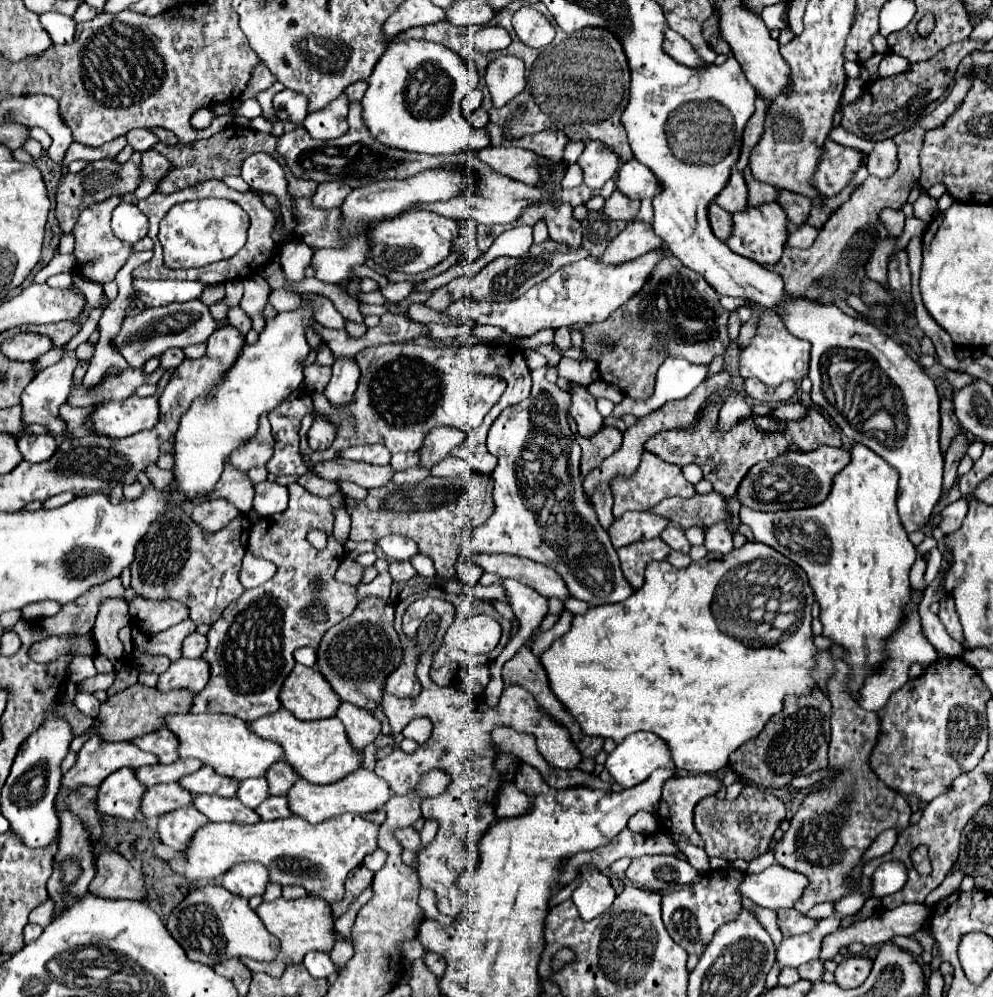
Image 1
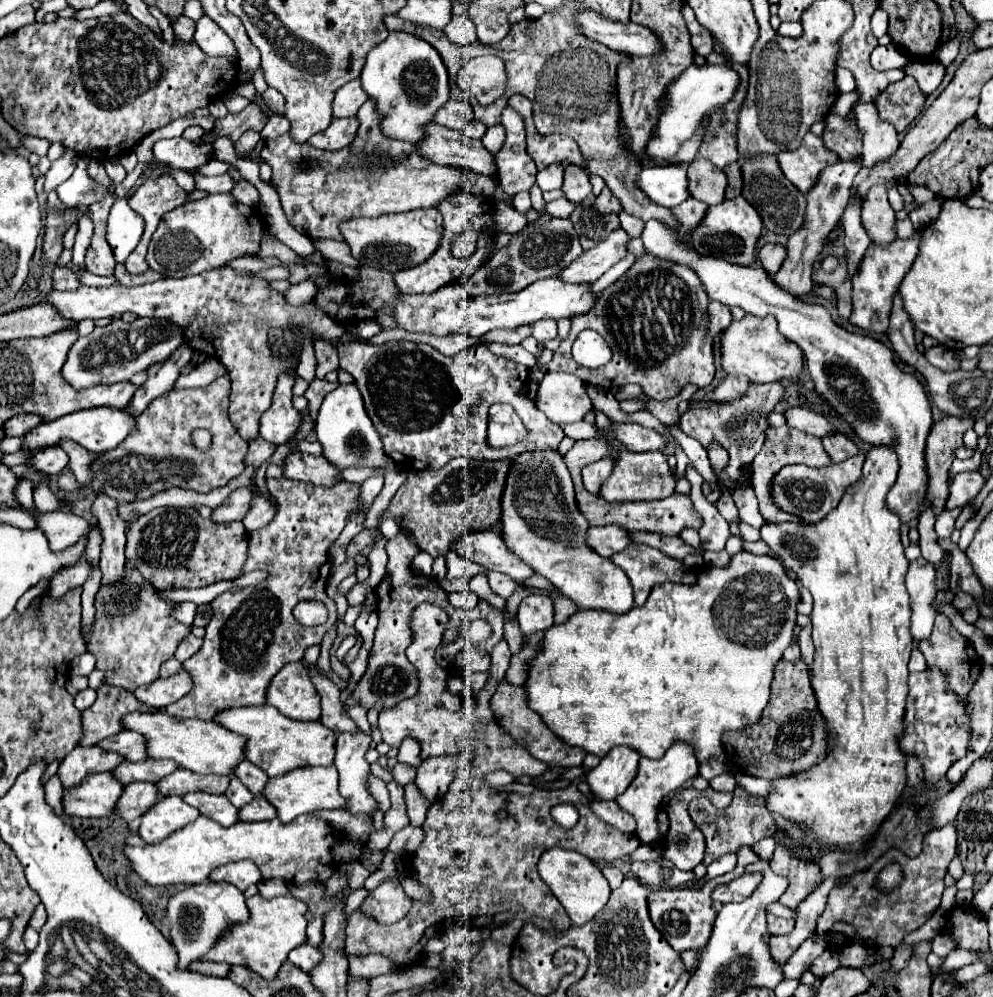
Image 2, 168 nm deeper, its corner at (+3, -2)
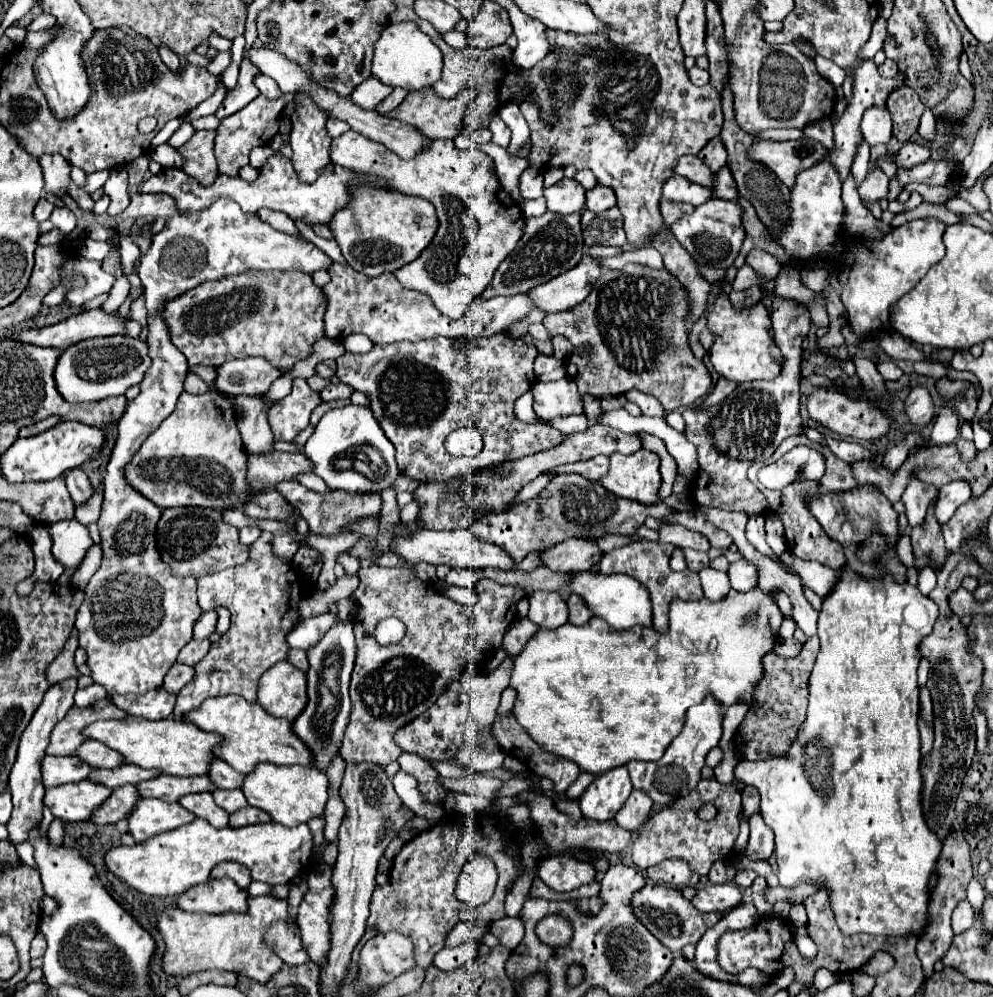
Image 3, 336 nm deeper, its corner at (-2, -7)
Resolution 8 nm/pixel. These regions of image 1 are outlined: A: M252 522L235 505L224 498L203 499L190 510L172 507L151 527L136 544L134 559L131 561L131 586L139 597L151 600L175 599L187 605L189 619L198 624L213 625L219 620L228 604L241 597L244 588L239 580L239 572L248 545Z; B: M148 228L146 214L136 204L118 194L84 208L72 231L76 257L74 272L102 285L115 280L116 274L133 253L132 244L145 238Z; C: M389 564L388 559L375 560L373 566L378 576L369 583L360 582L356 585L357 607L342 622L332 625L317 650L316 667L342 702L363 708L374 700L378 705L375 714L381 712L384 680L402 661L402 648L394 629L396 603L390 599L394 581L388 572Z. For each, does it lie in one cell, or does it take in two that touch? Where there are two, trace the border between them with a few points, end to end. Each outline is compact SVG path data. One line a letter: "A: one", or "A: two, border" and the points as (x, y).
A: two, border (189, 510), (191, 518), (197, 524), (205, 530), (215, 531), (241, 514)
B: two, border (124, 199), (111, 213), (109, 224), (112, 233), (118, 239), (131, 244)
C: two, border (389, 599), (366, 596), (358, 603)

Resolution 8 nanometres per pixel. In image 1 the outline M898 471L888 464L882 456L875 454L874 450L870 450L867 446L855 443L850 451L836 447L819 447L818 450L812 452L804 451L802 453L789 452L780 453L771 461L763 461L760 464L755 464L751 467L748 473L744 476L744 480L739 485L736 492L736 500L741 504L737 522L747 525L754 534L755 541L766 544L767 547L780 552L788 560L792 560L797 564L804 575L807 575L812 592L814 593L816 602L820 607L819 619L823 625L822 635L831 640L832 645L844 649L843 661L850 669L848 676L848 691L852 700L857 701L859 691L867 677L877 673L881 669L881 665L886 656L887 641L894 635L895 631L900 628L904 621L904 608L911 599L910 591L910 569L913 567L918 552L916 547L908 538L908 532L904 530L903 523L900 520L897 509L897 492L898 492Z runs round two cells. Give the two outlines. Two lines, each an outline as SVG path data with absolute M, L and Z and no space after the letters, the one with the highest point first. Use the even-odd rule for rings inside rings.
M855 443L850 453L850 464L835 475L830 496L822 504L777 512L751 510L741 505L736 519L751 529L755 541L780 552L807 575L816 602L821 606L818 618L823 625L822 635L829 638L832 645L844 649L843 661L850 669L847 687L852 700L857 701L867 677L877 673L888 659L887 641L904 621L904 608L911 599L910 569L918 552L898 514L896 498L900 477L896 468L862 444Z
M819 447L812 452L780 453L773 460L755 464L748 470L735 498L742 506L762 512L815 507L830 496L835 475L850 462L850 451L836 447Z

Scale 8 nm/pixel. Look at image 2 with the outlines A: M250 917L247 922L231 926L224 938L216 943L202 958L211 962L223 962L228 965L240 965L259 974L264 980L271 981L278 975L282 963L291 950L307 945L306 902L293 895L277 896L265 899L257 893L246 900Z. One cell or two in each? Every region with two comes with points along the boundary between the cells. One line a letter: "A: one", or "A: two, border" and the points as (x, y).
A: one

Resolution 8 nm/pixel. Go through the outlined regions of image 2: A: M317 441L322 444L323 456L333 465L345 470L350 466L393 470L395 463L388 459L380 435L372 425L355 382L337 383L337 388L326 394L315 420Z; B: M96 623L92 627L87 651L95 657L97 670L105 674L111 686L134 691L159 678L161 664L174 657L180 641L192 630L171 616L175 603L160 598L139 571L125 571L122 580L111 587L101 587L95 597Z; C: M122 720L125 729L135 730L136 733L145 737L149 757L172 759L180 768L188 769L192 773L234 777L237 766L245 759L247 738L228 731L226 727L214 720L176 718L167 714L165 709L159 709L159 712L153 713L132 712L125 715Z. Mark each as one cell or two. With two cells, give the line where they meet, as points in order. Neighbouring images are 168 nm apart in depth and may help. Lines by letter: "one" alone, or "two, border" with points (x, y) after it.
A: one
B: one
C: one

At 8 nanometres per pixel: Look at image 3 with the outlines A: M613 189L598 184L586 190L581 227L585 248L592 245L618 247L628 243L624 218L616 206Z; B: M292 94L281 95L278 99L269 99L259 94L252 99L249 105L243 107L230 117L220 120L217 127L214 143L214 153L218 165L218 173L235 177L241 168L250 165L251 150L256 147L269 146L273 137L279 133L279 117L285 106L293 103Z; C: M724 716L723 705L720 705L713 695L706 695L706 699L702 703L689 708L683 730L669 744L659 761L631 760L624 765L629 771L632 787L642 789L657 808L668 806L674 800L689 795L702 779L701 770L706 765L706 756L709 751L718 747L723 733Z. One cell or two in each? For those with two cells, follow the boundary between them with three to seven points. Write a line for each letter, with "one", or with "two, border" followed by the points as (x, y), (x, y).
A: two, border (615, 206), (610, 206), (601, 212), (585, 209)
B: one
C: one

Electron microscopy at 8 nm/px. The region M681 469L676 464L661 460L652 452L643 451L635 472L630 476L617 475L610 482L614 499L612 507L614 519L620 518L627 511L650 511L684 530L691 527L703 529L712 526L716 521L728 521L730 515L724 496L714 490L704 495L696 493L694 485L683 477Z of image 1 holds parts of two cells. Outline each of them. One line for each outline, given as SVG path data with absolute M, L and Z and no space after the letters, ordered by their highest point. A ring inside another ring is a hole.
M643 451L640 464L635 472L630 476L617 475L610 482L614 499L612 507L614 519L620 518L627 511L651 511L651 508L659 504L660 500L666 498L692 498L692 496L695 496L694 485L683 477L681 469L676 464L661 460L659 456L655 456L652 452Z
M712 490L704 495L695 493L692 498L670 497L660 500L650 512L684 530L691 527L703 529L716 521L728 521L730 515L727 506L724 496Z

